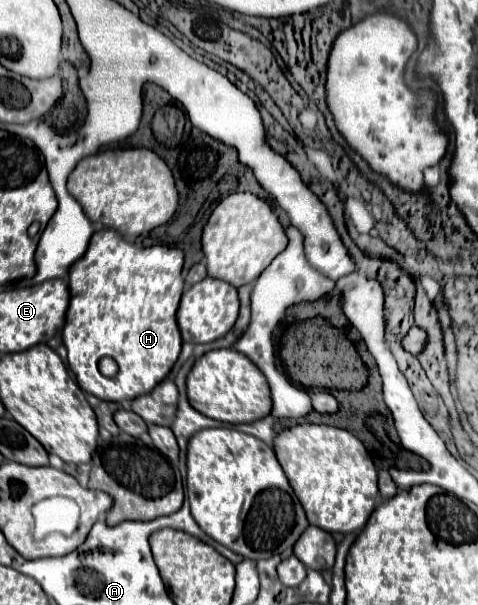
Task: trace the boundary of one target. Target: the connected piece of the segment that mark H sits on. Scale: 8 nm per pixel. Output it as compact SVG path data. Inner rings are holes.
M98 230L92 234L92 242L88 244L88 254L72 266L68 272L68 288L70 288L70 306L66 312L62 340L68 350L68 366L74 372L80 388L100 400L134 400L136 396L148 394L156 384L160 384L168 372L172 370L182 338L176 324L176 308L182 296L182 250L168 246L150 246L136 248L134 244L122 240L122 236L114 230ZM110 356L118 362L120 370L114 378L106 378L98 370L100 358Z

